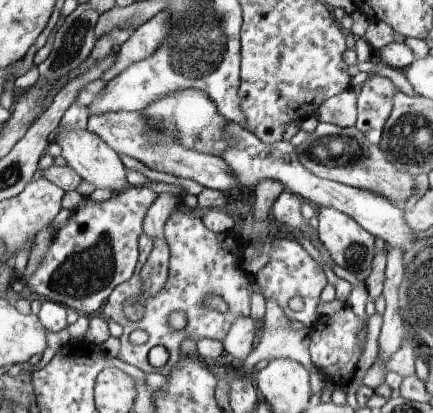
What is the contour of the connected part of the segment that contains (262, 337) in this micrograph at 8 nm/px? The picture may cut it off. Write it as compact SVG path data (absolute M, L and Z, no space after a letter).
M272 301L266 302L266 315L261 322L263 329L259 332L255 347L239 371L253 380L254 367L260 361L275 358L289 358L298 361L309 373L313 366L309 353L308 329L300 332L290 329L291 320L286 318L283 310Z

